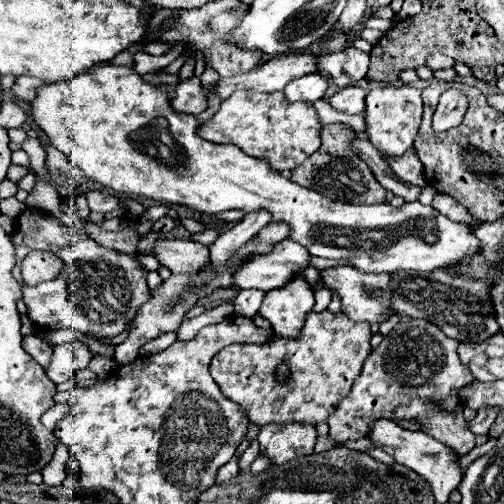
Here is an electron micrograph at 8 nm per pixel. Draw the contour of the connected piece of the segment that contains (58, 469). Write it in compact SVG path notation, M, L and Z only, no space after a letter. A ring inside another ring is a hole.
M57 440L57 446L55 446L55 456L53 460L41 470L43 474L43 484L47 486L57 486L57 484L63 484L65 480L65 462L67 458L71 456L71 452L65 448L65 444L61 440Z

